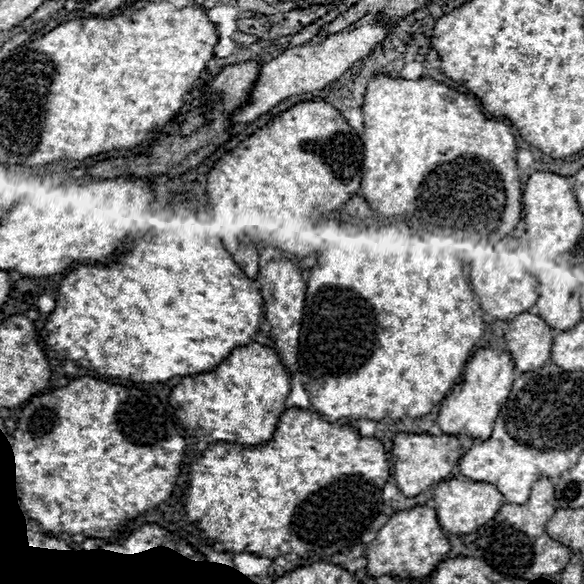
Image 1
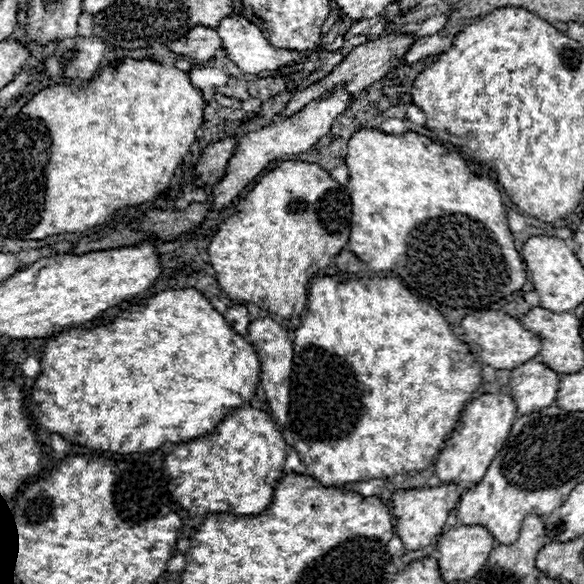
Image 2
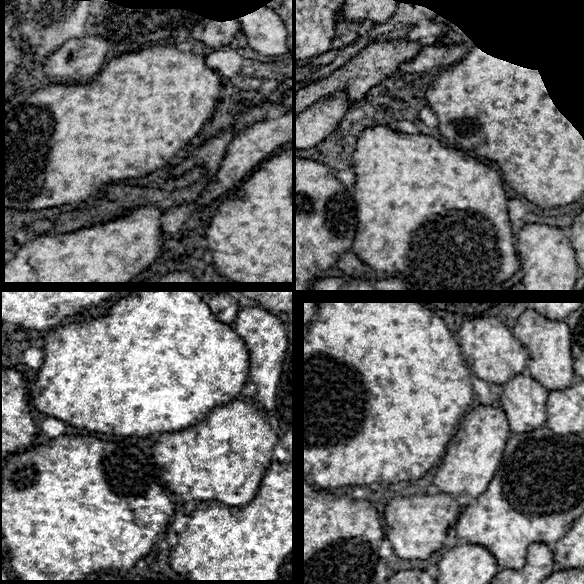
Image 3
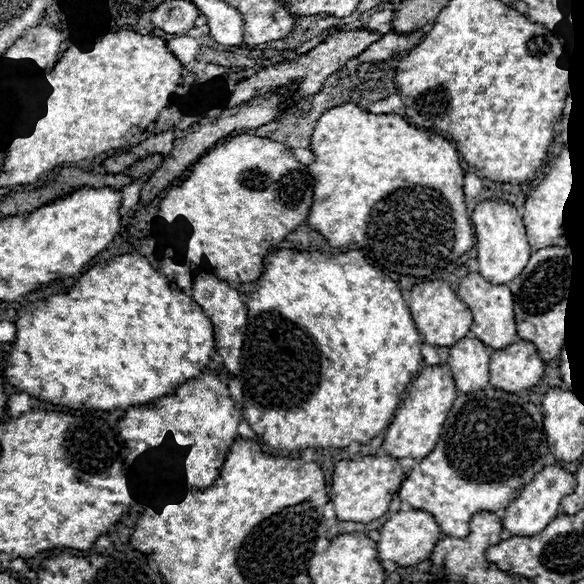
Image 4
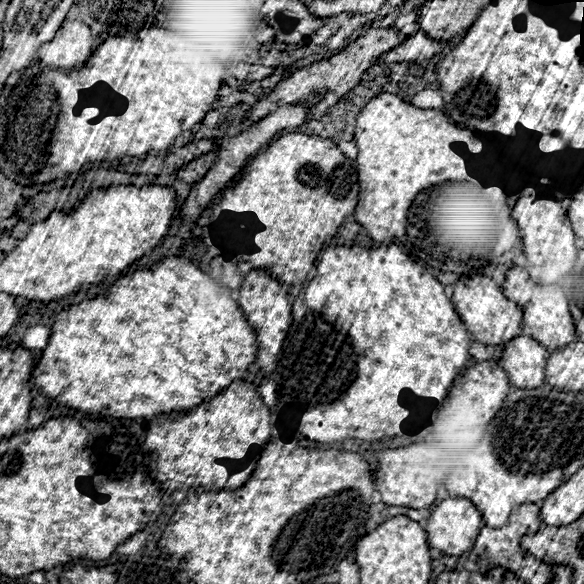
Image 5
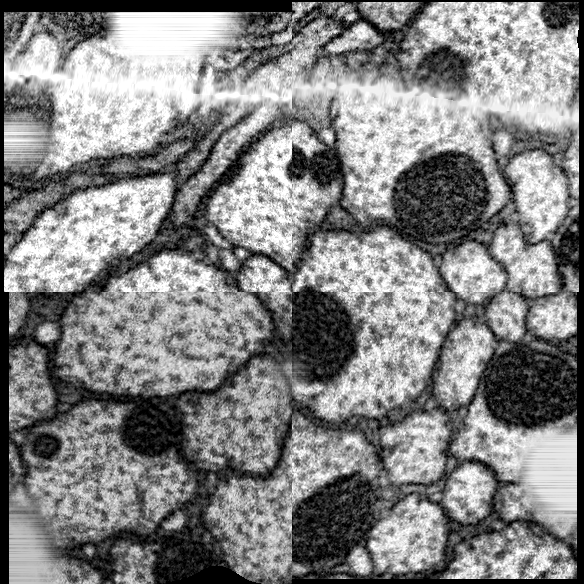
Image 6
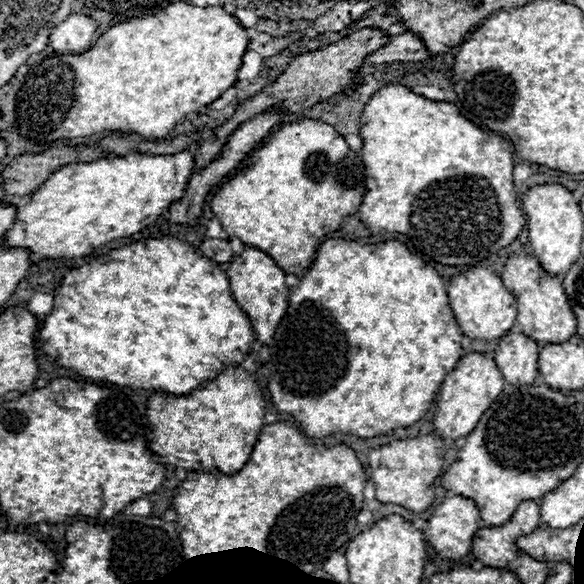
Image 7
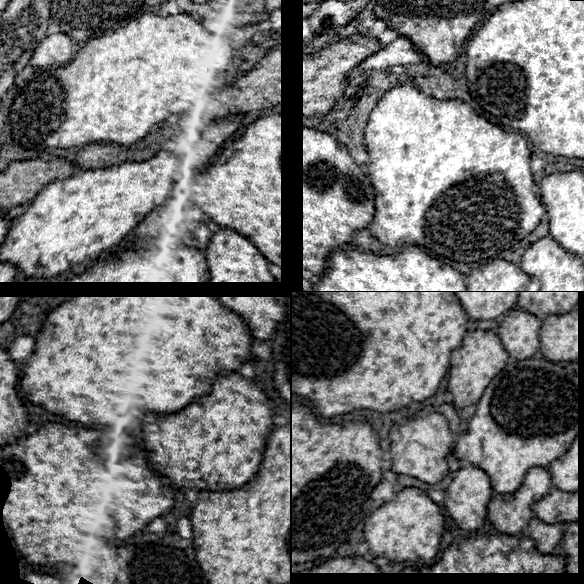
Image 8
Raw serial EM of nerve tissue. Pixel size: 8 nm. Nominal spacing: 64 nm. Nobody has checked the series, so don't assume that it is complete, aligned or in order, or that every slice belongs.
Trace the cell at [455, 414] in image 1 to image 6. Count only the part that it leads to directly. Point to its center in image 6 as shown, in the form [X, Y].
[462, 361]

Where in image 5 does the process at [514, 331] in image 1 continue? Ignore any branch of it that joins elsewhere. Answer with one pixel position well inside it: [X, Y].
[523, 358]

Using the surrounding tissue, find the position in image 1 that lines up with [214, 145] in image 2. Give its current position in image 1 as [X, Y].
[229, 74]

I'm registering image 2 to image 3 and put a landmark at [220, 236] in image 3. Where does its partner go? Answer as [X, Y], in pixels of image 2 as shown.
[224, 253]

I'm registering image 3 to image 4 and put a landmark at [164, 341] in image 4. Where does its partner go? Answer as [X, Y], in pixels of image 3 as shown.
[200, 370]

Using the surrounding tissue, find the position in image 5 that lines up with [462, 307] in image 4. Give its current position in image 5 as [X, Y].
[511, 309]

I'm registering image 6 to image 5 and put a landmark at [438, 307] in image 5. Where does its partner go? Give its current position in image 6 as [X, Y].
[426, 281]

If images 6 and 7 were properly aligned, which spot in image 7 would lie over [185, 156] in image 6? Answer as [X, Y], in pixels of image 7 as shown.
[197, 143]

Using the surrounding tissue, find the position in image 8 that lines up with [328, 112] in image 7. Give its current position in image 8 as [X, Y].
[327, 120]

